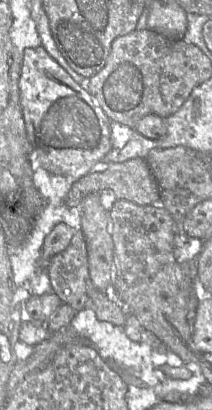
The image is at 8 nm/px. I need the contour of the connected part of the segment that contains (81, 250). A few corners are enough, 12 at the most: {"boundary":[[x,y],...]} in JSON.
{"boundary":[[81,230],[48,261],[53,292],[77,312],[97,290]]}

